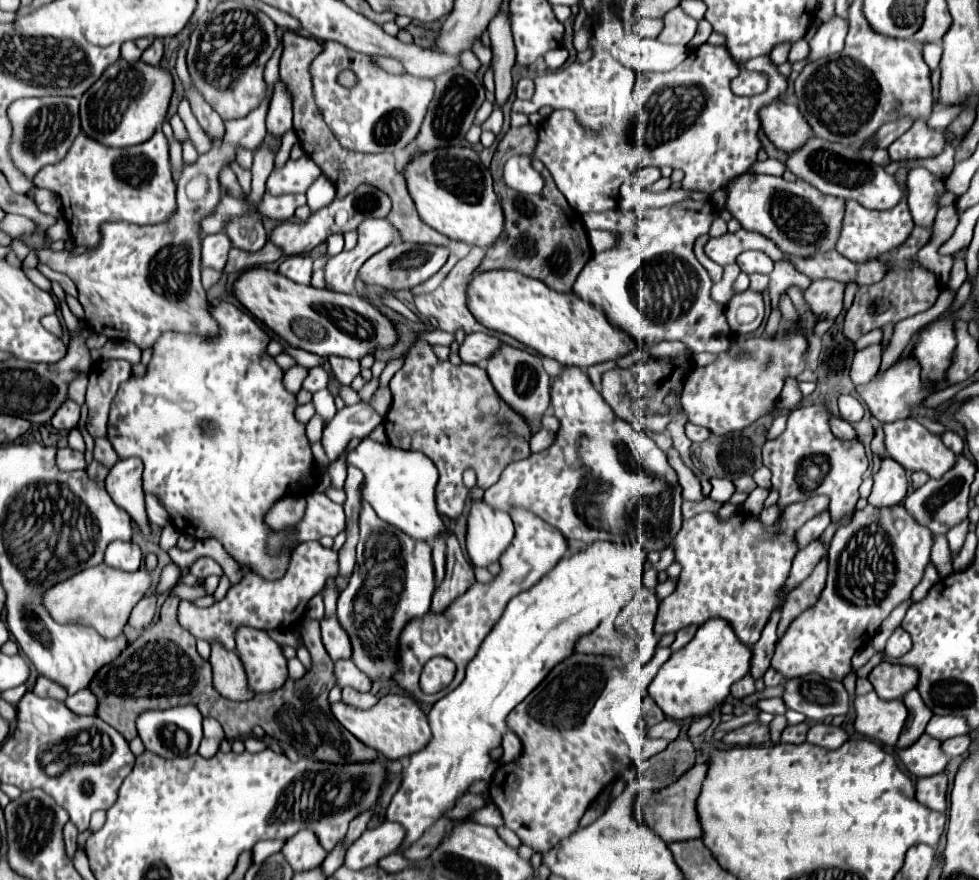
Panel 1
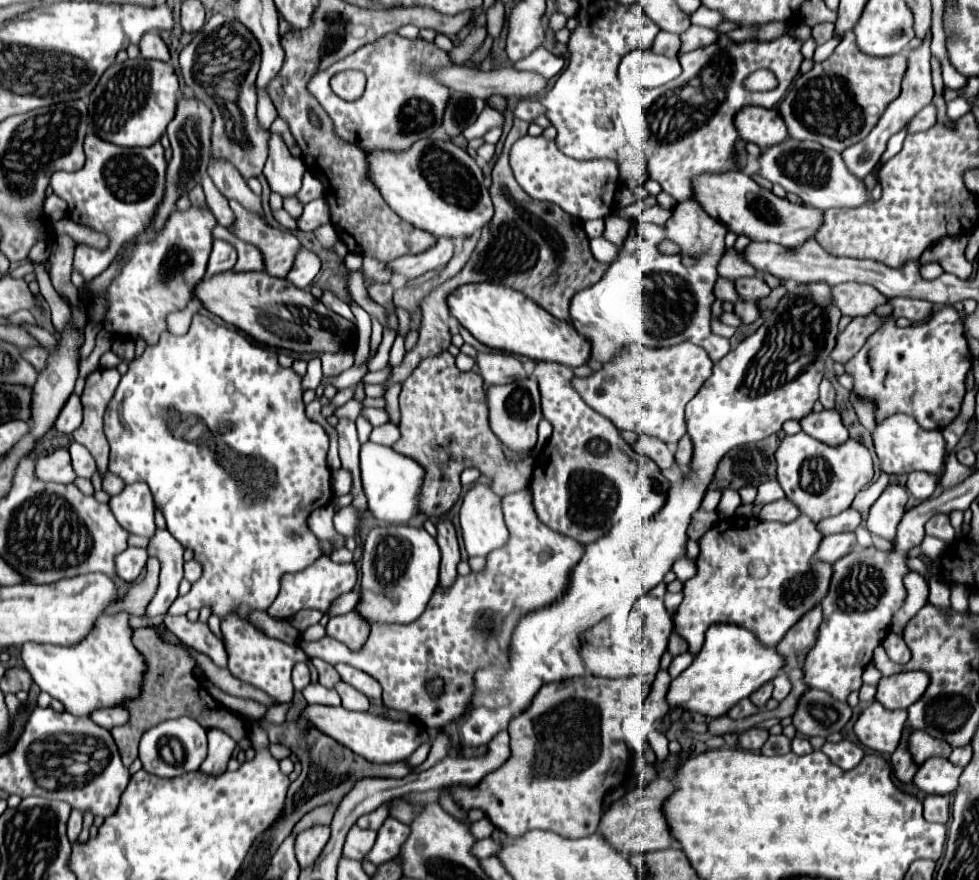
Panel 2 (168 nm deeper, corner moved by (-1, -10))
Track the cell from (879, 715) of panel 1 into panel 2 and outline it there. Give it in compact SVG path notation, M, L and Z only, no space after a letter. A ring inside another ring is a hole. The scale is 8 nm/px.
M873 702L855 722L855 734L861 744L881 754L893 754L899 746L907 710L887 710L883 704Z

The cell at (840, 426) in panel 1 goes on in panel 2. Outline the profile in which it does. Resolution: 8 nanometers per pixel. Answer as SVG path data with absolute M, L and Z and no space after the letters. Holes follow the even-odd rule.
M823 410L821 414L813 412L813 414L805 416L805 420L801 420L801 426L803 426L805 434L809 434L811 438L815 438L823 444L839 446L849 438L847 428L843 426L837 410Z

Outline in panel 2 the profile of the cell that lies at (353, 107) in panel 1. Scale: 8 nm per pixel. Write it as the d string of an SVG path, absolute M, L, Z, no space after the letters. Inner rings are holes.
M391 32L371 44L365 44L357 52L345 56L341 62L333 64L329 70L315 74L313 82L309 82L309 90L315 94L319 104L327 110L327 114L333 118L335 132L343 140L353 142L365 152L405 150L417 138L429 138L441 126L443 112L451 98L451 90L445 84L437 82L429 72L415 70L413 62L419 62L419 60L435 62L435 70L453 66L449 54L437 48L435 42L427 42L423 38L409 40ZM343 70L365 72L367 88L359 100L345 102L331 90L329 80L337 72L343 72Z

